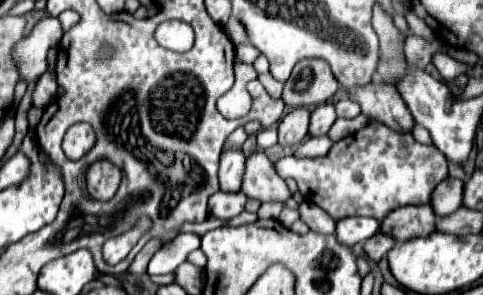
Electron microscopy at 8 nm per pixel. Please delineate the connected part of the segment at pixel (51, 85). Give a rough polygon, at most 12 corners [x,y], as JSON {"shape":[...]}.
{"shape":[[56,49],[48,53],[48,71],[36,81],[32,103],[44,109],[56,97]]}

